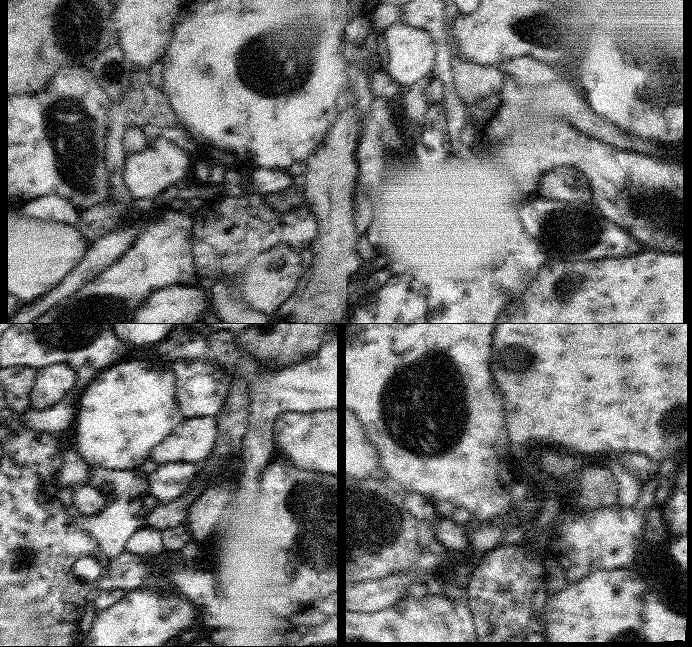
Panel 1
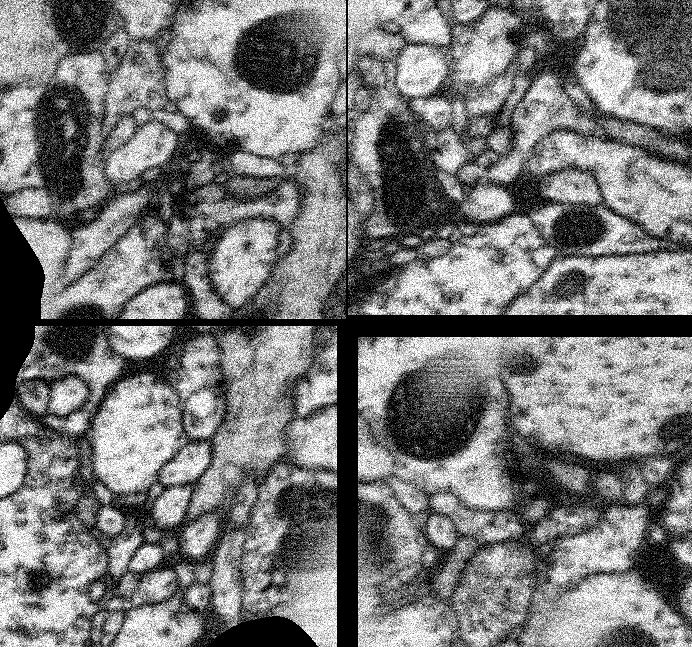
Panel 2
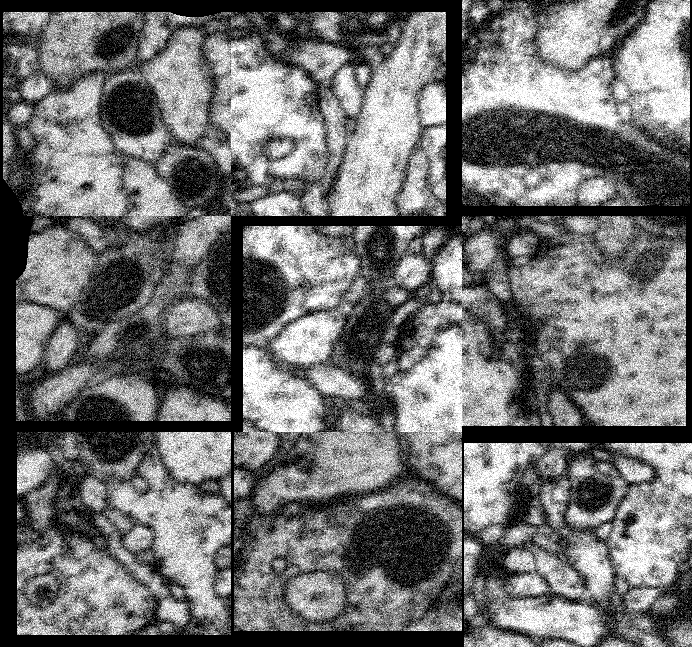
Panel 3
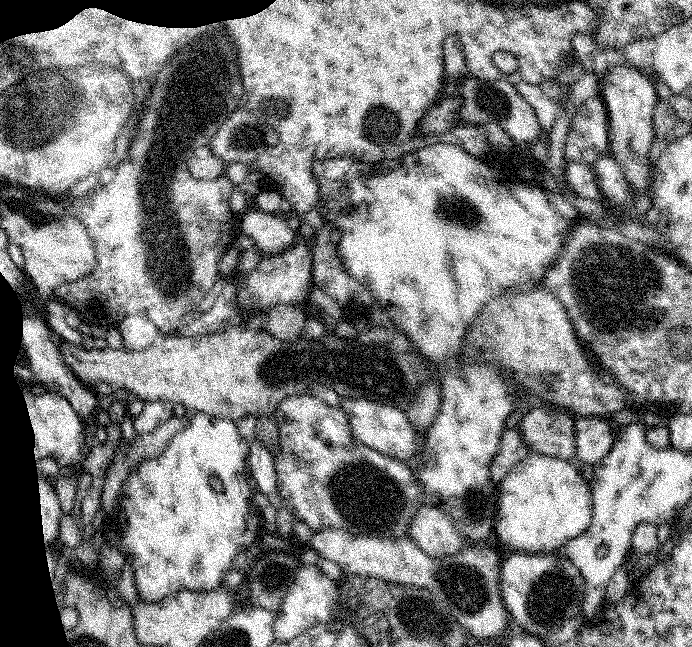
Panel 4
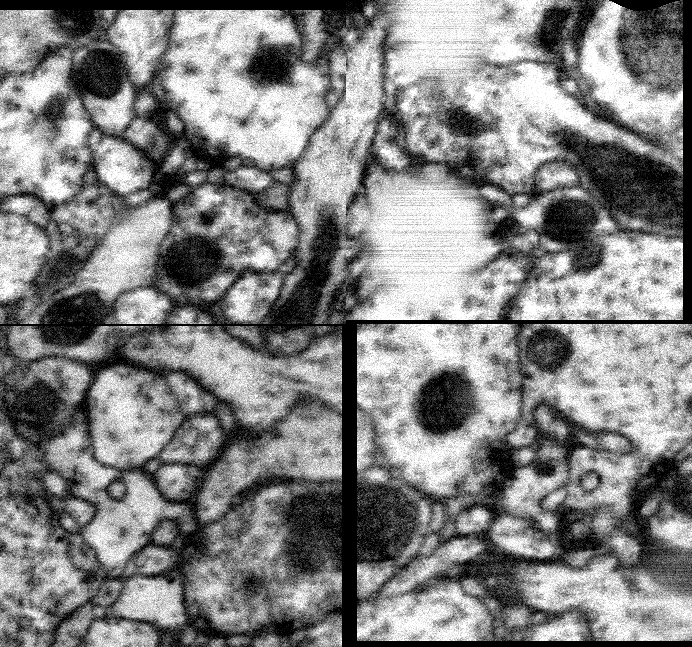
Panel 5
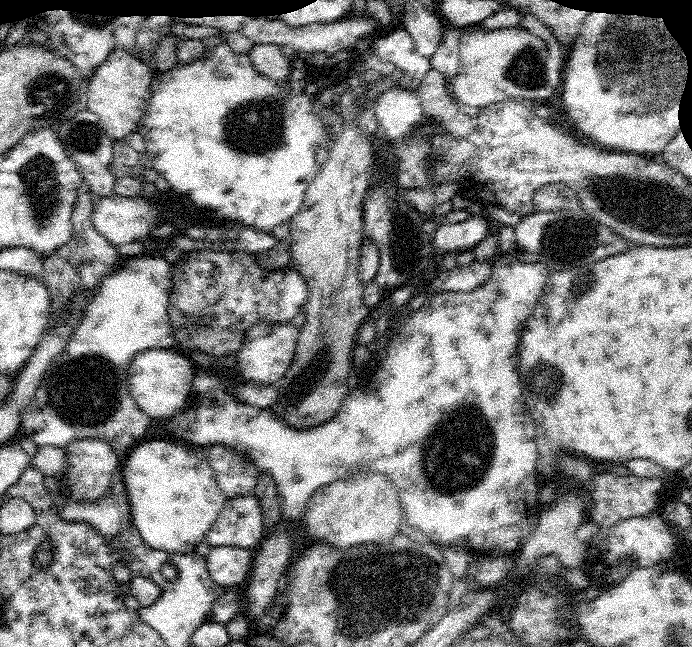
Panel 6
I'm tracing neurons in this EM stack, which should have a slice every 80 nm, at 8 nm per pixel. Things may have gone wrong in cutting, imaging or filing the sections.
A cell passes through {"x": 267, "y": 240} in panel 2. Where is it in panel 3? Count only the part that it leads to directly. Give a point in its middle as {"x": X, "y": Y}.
{"x": 307, "y": 340}

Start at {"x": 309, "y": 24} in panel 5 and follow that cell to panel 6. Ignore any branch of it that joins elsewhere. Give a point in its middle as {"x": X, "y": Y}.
{"x": 268, "y": 60}

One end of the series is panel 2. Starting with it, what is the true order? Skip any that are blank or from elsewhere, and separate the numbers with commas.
2, 1, 6, 5, 4, 3

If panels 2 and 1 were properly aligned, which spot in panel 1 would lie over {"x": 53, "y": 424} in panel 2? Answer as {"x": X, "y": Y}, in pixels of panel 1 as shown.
{"x": 36, "y": 409}

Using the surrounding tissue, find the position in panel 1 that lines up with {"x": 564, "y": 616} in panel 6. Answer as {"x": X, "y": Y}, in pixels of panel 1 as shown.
{"x": 523, "y": 599}

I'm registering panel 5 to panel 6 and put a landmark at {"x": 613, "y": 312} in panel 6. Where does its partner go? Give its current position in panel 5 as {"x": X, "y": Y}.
{"x": 607, "y": 296}

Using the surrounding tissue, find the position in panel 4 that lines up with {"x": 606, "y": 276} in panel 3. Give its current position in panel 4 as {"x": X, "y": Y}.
{"x": 285, "y": 132}

